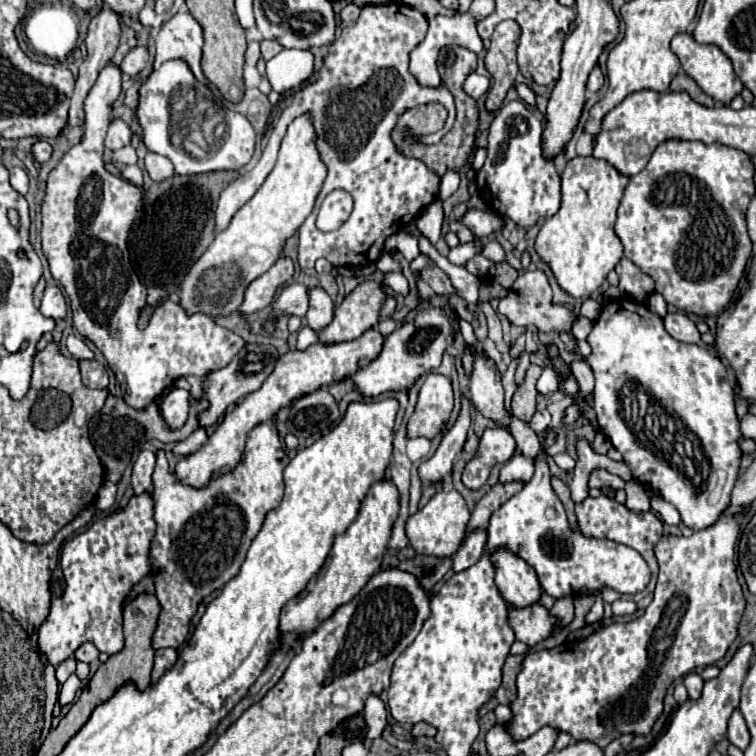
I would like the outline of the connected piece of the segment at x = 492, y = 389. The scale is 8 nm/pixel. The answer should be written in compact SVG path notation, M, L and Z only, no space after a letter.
M474 354L474 372L470 380L472 404L484 418L492 420L500 428L510 426L510 412L504 406L504 390L500 384L500 374L496 364L488 358L478 358Z

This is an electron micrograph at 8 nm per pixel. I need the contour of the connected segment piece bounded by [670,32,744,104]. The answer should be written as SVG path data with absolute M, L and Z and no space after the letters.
M684 32L684 34L676 34L672 38L672 44L670 44L672 52L678 56L680 60L680 66L684 68L684 72L702 88L704 94L708 94L710 98L714 98L716 102L722 102L722 104L730 104L730 100L742 92L742 82L740 78L734 74L734 68L732 68L732 62L724 56L724 52L718 48L718 46L708 46L708 44L698 44L692 34Z

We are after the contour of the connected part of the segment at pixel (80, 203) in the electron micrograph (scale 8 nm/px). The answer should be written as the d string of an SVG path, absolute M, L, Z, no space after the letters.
M108 62L88 92L84 100L84 112L86 112L86 138L84 142L72 146L62 160L50 170L46 180L46 194L40 208L42 214L42 250L48 258L50 272L54 280L66 290L68 298L72 300L72 316L74 316L74 328L88 340L96 344L96 348L102 352L106 362L110 364L116 380L120 382L120 388L124 392L124 400L128 406L136 410L144 410L150 406L158 396L168 390L176 378L190 376L190 374L206 374L218 368L224 368L246 344L238 334L230 332L224 326L218 326L214 320L210 320L204 314L186 316L184 308L176 302L172 304L160 304L150 324L140 330L138 320L140 310L146 306L147 287L140 284L128 256L128 234L132 228L132 222L138 214L138 202L142 202L142 190L134 186L132 182L110 174L104 168L102 162L102 150L104 150L104 136L108 130L108 124L112 120L112 104L122 92L122 70Z

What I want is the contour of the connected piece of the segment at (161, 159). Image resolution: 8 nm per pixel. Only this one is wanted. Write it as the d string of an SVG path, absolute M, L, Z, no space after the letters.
M154 152L146 154L146 170L148 170L148 174L154 182L162 182L162 180L174 176L172 162L166 156L160 156L160 154L154 154Z

